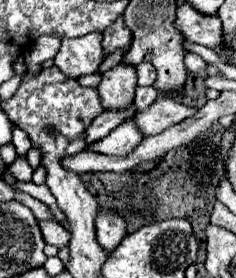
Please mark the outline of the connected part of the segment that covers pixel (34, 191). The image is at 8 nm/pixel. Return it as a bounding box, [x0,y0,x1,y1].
[16,182,67,222]

